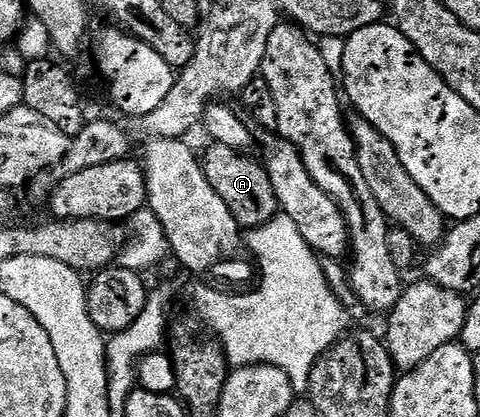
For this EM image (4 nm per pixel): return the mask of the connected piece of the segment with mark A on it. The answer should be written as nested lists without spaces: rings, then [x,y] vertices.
[[[215,142],[207,145],[204,156],[202,152],[202,175],[214,186],[215,199],[222,205],[223,211],[232,215],[233,221],[241,229],[251,230],[270,222],[280,212],[278,194],[270,182],[270,174],[264,169],[259,159],[251,160],[248,154],[222,146]]]

